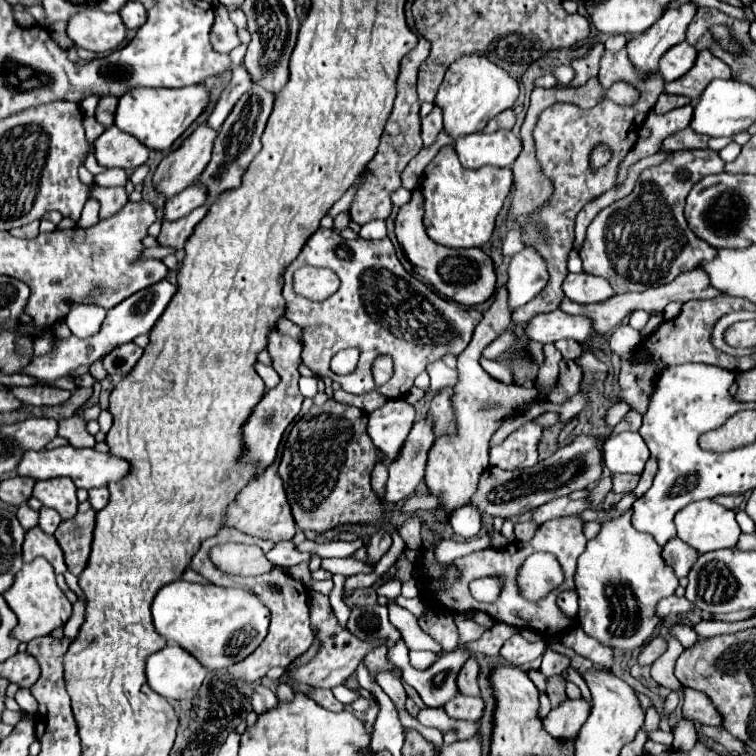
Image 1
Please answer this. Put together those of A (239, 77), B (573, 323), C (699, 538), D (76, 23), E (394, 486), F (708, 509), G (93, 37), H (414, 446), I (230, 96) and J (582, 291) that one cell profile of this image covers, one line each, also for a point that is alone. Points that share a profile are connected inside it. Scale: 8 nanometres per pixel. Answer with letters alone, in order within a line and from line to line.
A I
B
C F
D G
E H
J

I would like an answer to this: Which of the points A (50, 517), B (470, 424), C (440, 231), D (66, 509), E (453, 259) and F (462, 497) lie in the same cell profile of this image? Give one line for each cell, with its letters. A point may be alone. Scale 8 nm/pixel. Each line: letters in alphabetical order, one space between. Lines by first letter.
A
B F
C
D
E

